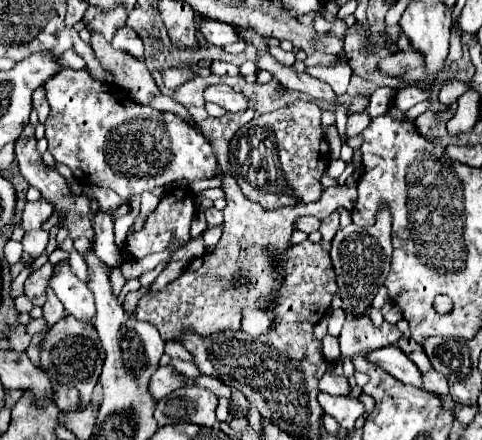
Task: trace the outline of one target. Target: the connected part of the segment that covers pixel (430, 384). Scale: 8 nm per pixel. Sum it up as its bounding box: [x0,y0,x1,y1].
[422,368,448,396]

